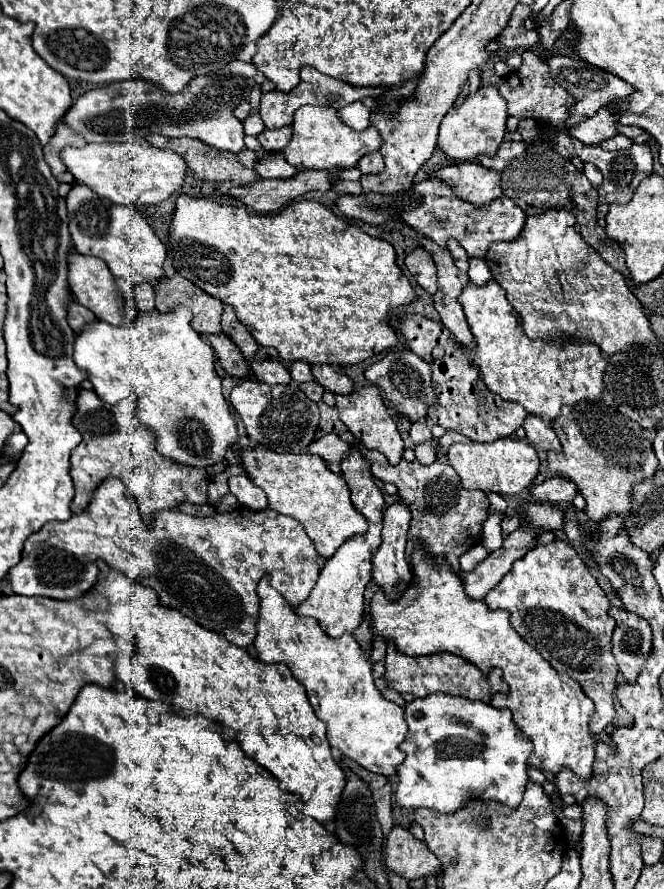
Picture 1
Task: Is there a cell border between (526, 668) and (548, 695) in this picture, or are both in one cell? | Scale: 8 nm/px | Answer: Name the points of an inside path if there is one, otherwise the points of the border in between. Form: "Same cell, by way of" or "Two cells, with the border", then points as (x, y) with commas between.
Same cell, by way of (533, 683), (540, 690)

